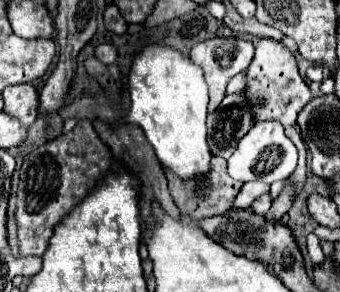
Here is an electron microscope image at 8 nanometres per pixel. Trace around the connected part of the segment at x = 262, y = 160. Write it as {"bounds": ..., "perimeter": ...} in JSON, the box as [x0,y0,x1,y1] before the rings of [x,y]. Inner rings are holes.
{"bounds":[228,119,298,185],"perimeter":[[[268,119],[268,121],[260,121],[256,123],[236,145],[236,151],[232,153],[232,157],[228,159],[228,173],[232,179],[248,183],[248,181],[264,181],[268,185],[272,185],[274,181],[288,181],[296,169],[296,159],[298,159],[298,151],[294,147],[294,143],[286,137],[282,123]]]}

